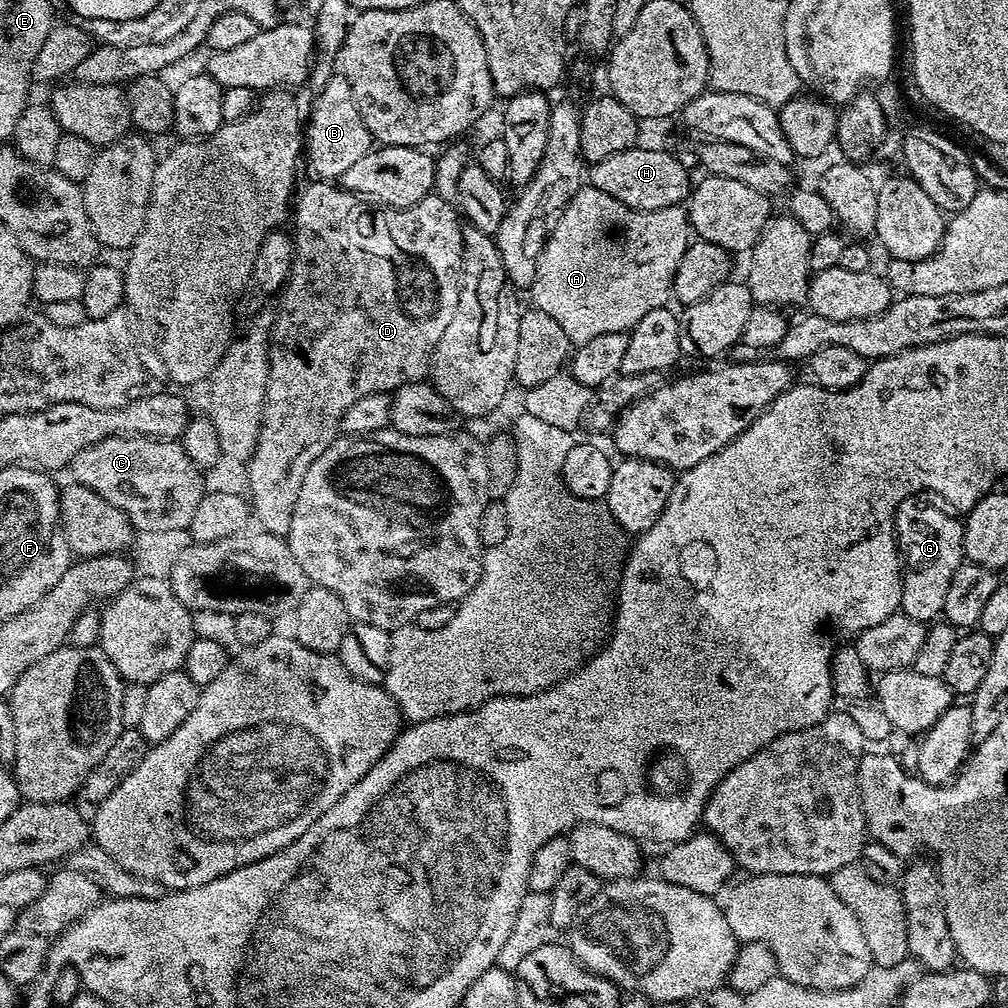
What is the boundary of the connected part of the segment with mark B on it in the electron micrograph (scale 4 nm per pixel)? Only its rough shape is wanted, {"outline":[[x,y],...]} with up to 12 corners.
{"outline":[[347,75],[315,93],[306,156],[340,178],[374,147]]}

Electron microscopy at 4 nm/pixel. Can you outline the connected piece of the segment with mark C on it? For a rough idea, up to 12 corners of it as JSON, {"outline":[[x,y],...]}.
{"outline":[[108,435],[77,477],[150,514],[192,513],[206,490],[179,439]]}

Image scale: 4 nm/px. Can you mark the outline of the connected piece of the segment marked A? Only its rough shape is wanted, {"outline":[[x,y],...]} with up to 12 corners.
{"outline":[[581,186],[530,289],[573,345],[669,303],[680,204]]}

